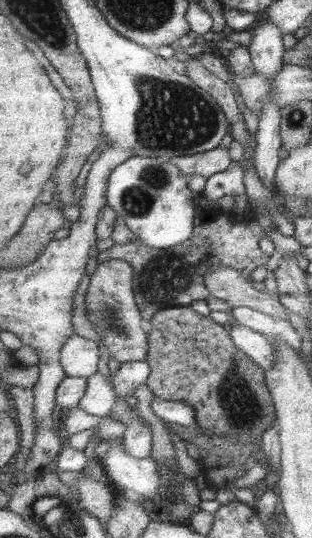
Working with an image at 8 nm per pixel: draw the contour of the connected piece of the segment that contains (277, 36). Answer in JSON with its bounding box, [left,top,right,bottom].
[249,16,287,81]

